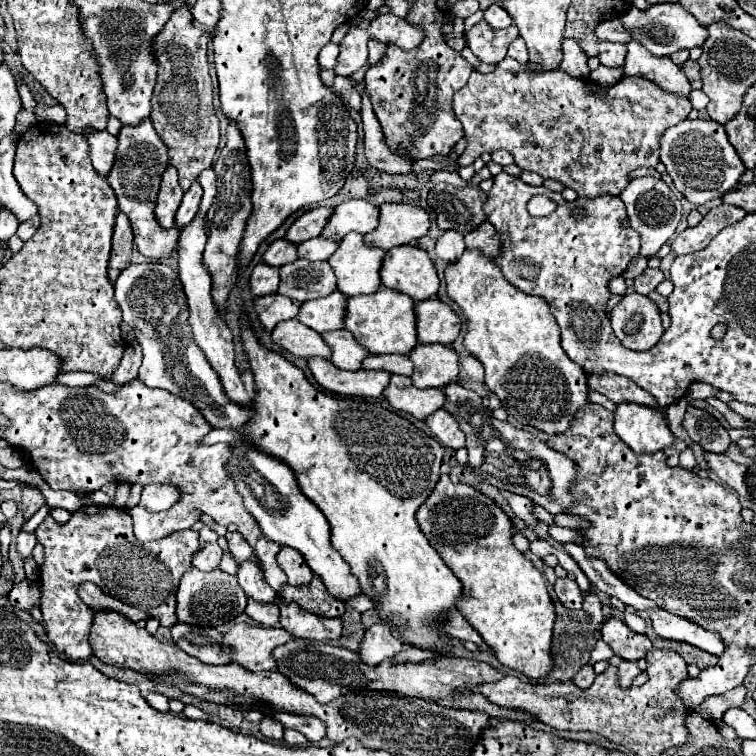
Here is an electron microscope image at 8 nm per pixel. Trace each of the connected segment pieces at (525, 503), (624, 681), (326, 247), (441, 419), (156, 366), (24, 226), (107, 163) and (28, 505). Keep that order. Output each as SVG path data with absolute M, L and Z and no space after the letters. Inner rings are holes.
M501 491L501 493L503 493L503 497L507 499L507 503L511 505L513 513L519 519L523 519L527 525L535 525L537 523L535 515L531 513L531 509L533 509L533 501L531 499L527 499L523 495L517 495L517 493L509 493L509 491Z
M623 661L619 667L617 667L617 677L619 677L619 687L623 689L629 689L631 687L631 681L641 673L641 669L637 667L637 663L631 663L631 661Z
M315 237L311 241L305 241L305 243L297 245L299 257L309 259L309 261L325 261L337 251L337 247L339 245L335 241L327 241L323 237Z
M445 409L435 411L435 415L431 415L427 421L429 429L433 431L433 435L451 449L461 449L465 445L465 435L459 429L459 423L455 421L455 417L451 413L447 413Z
M141 263L129 265L113 283L115 301L123 311L123 321L133 327L135 339L143 351L143 365L139 367L139 379L147 387L161 387L191 401L213 427L239 427L243 425L251 409L231 403L221 387L219 375L207 363L207 357L191 339L191 327L187 323L187 299L179 281L179 275L165 263ZM175 325L175 335L159 335L159 329Z
M39 215L27 219L27 221L23 221L23 223L19 225L19 229L17 229L17 237L19 237L21 241L27 241L27 239L31 239L31 237L35 235L37 229L39 229Z
M91 131L85 135L89 145L91 145L91 161L93 167L99 175L107 177L113 161L115 161L115 151L117 151L117 137L109 135L107 131Z
M23 487L21 493L23 493L21 509L23 509L23 517L25 517L25 521L27 521L27 519L31 519L31 517L43 507L45 499L43 499L41 491L37 491L37 489L33 489L33 487Z

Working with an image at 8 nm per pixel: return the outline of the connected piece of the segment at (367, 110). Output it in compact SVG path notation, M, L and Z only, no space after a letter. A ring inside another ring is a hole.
M363 89L361 99L363 99L361 119L363 119L363 131L365 131L365 157L369 165L385 173L411 173L413 165L387 149L385 137L379 127L379 121L375 119L367 89Z

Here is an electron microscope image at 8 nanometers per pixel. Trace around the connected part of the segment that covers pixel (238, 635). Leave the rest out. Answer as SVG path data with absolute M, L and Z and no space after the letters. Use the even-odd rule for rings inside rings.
M237 623L223 635L223 647L235 647L235 665L243 665L253 673L275 669L271 651L295 637L287 635L281 627L259 627Z

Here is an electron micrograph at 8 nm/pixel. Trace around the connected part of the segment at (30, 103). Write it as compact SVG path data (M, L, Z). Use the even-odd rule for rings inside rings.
M17 77L17 91L21 95L21 103L23 103L23 109L27 111L33 111L35 109L35 97L31 93L31 89L27 85L23 85L23 81Z

